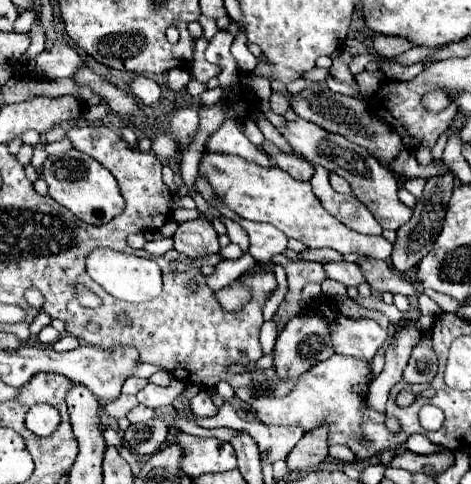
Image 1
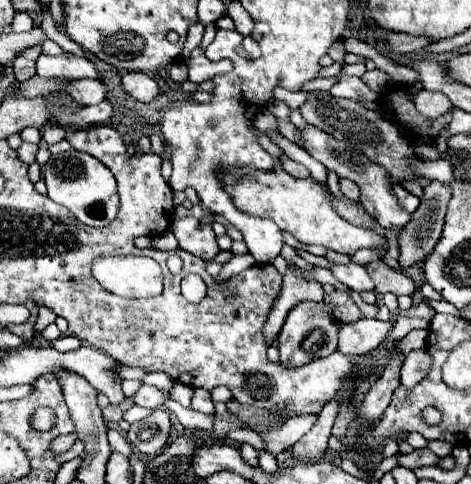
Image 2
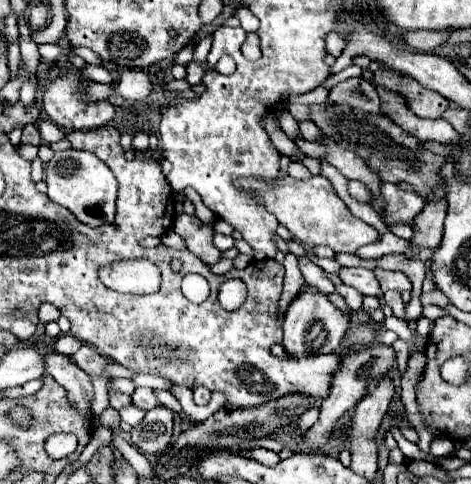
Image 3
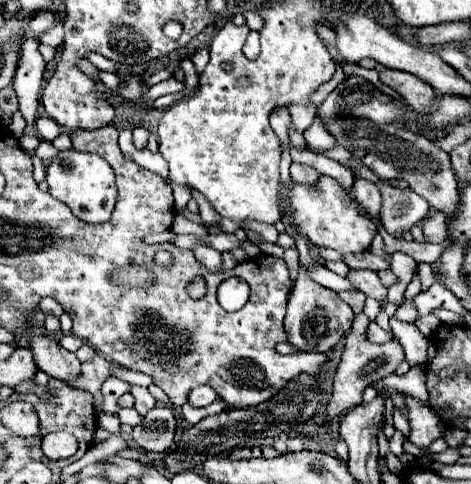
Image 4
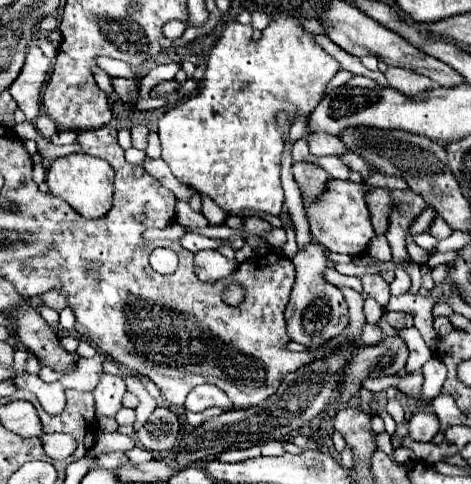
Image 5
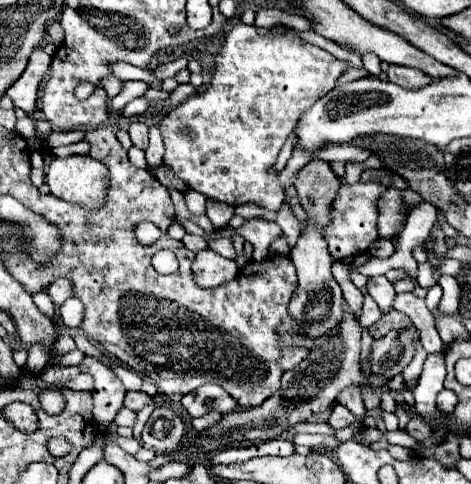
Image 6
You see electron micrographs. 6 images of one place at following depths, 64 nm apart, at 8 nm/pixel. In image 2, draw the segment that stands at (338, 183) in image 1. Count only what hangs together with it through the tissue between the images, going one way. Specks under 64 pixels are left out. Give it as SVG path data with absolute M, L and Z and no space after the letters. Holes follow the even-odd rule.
M340 178L340 190L342 190L342 194L344 194L346 198L350 198L350 200L358 200L358 198L360 198L360 190L358 190L358 186L356 186L352 180Z

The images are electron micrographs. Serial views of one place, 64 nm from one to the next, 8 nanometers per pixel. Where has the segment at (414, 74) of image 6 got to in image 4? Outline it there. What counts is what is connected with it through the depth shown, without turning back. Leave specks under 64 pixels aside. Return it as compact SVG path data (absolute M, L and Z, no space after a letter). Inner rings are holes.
M384 70L380 72L380 82L394 88L410 108L416 108L416 112L428 112L428 108L432 108L432 100L436 100L434 88L408 72Z

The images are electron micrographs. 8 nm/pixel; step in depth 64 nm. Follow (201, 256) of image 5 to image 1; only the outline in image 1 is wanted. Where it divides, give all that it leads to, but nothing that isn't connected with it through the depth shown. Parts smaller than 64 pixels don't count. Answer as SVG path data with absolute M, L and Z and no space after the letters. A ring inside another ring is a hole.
M198 216L196 220L180 224L174 234L174 250L188 258L216 254L220 246L212 222L206 216Z

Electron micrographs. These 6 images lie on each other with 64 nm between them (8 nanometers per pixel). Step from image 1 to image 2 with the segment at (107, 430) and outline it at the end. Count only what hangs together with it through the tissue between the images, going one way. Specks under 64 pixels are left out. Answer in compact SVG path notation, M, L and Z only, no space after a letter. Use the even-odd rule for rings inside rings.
M110 428L110 430L108 430L108 442L110 442L112 450L116 450L116 452L120 452L120 454L124 454L124 456L130 456L130 454L132 454L130 444L124 440L124 436L122 436L116 428Z

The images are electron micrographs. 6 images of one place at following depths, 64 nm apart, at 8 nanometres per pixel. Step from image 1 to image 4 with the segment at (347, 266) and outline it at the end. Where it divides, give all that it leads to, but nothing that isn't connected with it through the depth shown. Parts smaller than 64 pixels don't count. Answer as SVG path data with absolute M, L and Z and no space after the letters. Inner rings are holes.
M350 270L346 274L346 280L350 280L366 296L376 298L378 302L386 302L386 288L380 284L380 278L376 272L372 272L372 270Z

